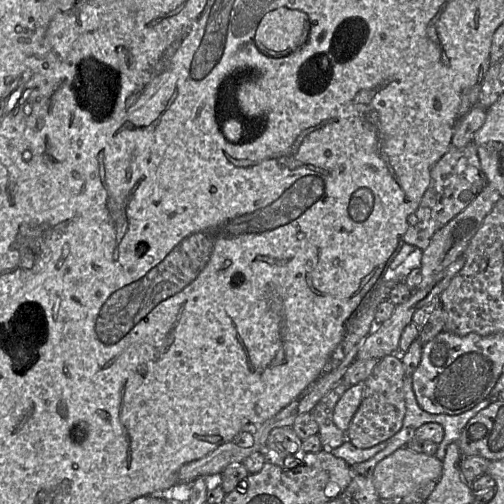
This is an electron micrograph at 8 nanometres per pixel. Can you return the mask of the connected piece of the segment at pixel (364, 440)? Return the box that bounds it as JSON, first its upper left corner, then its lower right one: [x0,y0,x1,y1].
[346,355,406,448]

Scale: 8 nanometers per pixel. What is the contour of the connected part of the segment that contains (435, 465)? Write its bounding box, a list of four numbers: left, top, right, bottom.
[373,446,442,499]

